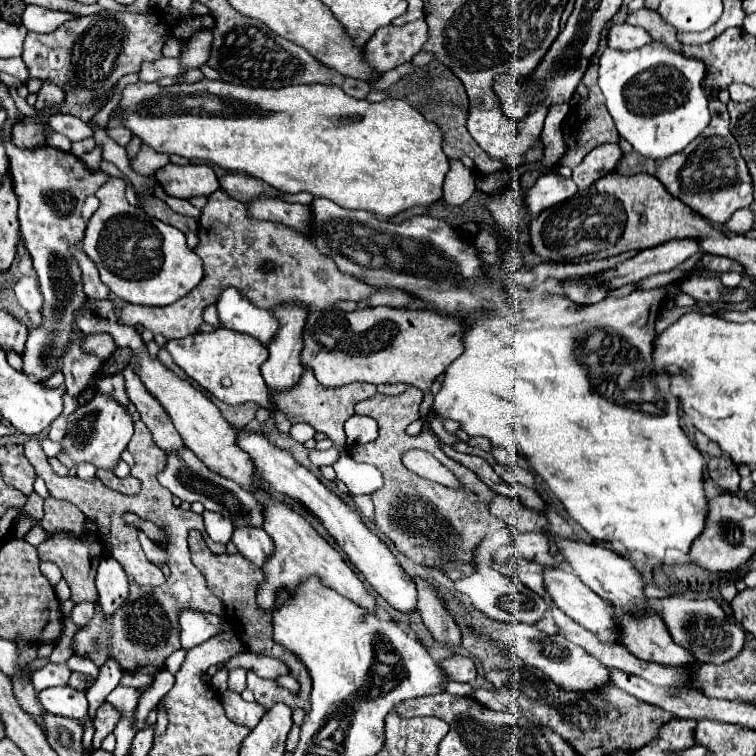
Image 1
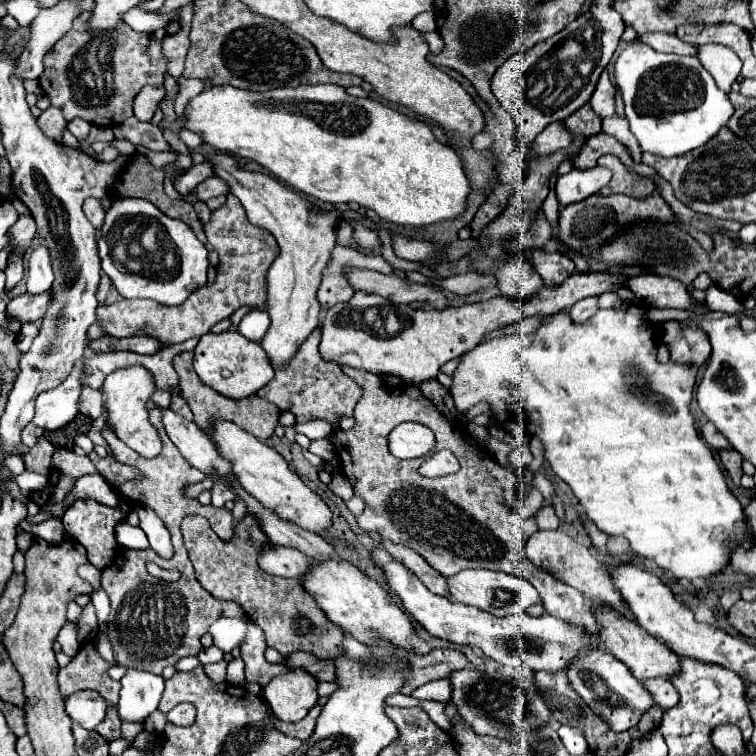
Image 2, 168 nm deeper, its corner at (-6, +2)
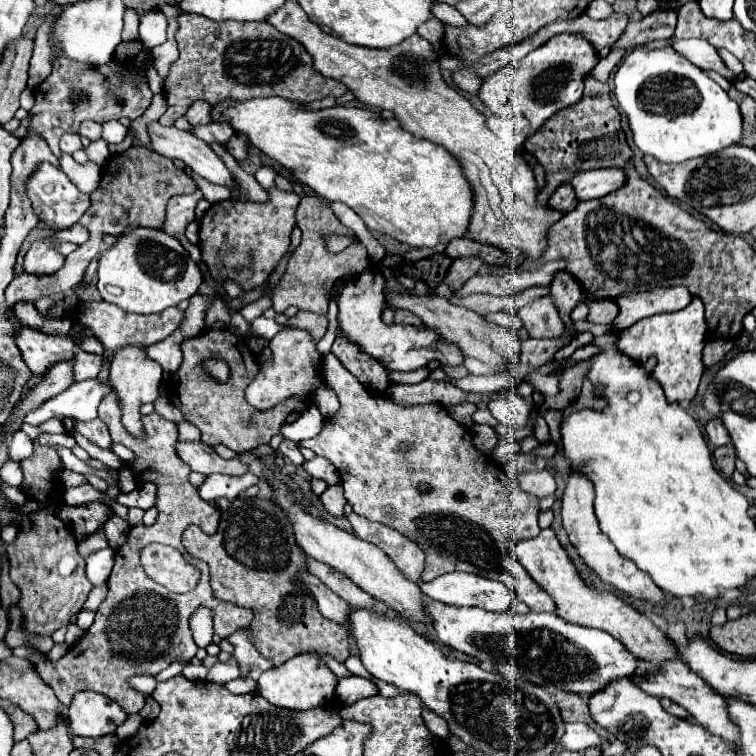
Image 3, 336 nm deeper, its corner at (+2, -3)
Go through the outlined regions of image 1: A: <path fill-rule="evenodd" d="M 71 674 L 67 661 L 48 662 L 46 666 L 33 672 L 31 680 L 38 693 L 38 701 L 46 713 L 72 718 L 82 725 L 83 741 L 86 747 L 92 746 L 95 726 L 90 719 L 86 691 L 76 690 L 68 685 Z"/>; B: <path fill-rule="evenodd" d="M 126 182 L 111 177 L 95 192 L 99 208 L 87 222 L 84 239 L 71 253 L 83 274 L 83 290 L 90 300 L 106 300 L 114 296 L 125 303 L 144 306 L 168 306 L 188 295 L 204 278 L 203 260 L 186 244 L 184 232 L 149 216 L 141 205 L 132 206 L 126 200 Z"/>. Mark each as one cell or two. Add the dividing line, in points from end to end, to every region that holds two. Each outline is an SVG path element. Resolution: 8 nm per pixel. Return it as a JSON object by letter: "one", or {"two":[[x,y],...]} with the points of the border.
{"A":{"two":[[67,685],[46,687],[38,693]]},"B":{"two":[[80,246],[95,266],[99,278],[112,295]]}}

